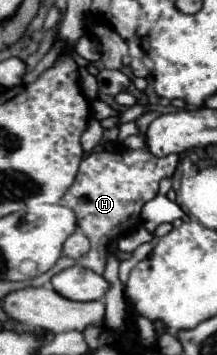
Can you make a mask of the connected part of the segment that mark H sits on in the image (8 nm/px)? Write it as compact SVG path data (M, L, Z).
M123 150L123 152L91 152L83 158L77 178L67 194L61 198L63 206L69 206L77 214L77 224L91 240L91 250L77 264L89 270L101 270L101 248L109 240L133 230L141 224L141 206L153 200L159 192L159 180L163 170L159 158L147 150Z

